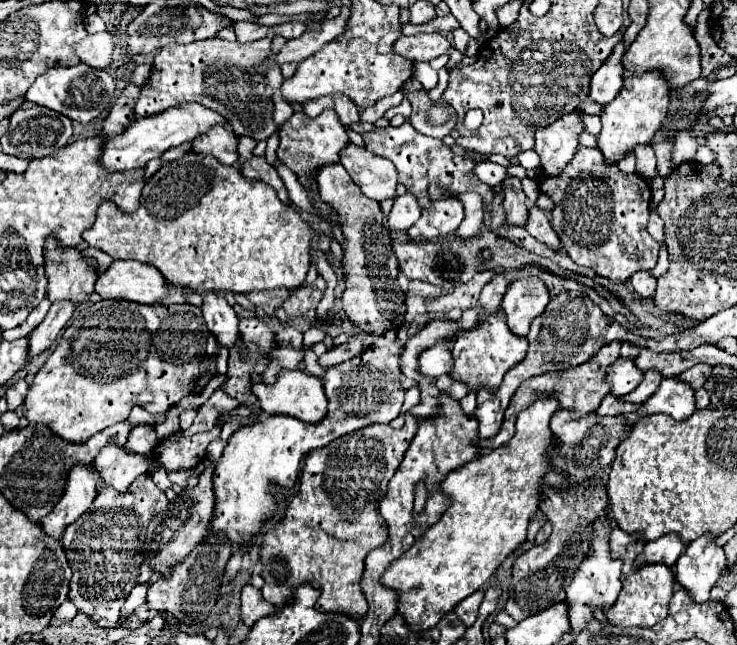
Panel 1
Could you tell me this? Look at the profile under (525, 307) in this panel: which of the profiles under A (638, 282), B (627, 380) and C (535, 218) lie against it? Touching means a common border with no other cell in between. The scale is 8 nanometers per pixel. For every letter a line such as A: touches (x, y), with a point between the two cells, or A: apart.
A: apart
B: apart
C: apart

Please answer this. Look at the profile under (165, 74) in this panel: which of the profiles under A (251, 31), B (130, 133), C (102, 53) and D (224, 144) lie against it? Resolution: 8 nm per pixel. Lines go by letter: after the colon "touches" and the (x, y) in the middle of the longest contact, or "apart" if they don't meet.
A: touches (253, 40)
B: touches (187, 102)
C: apart
D: touches (232, 131)

